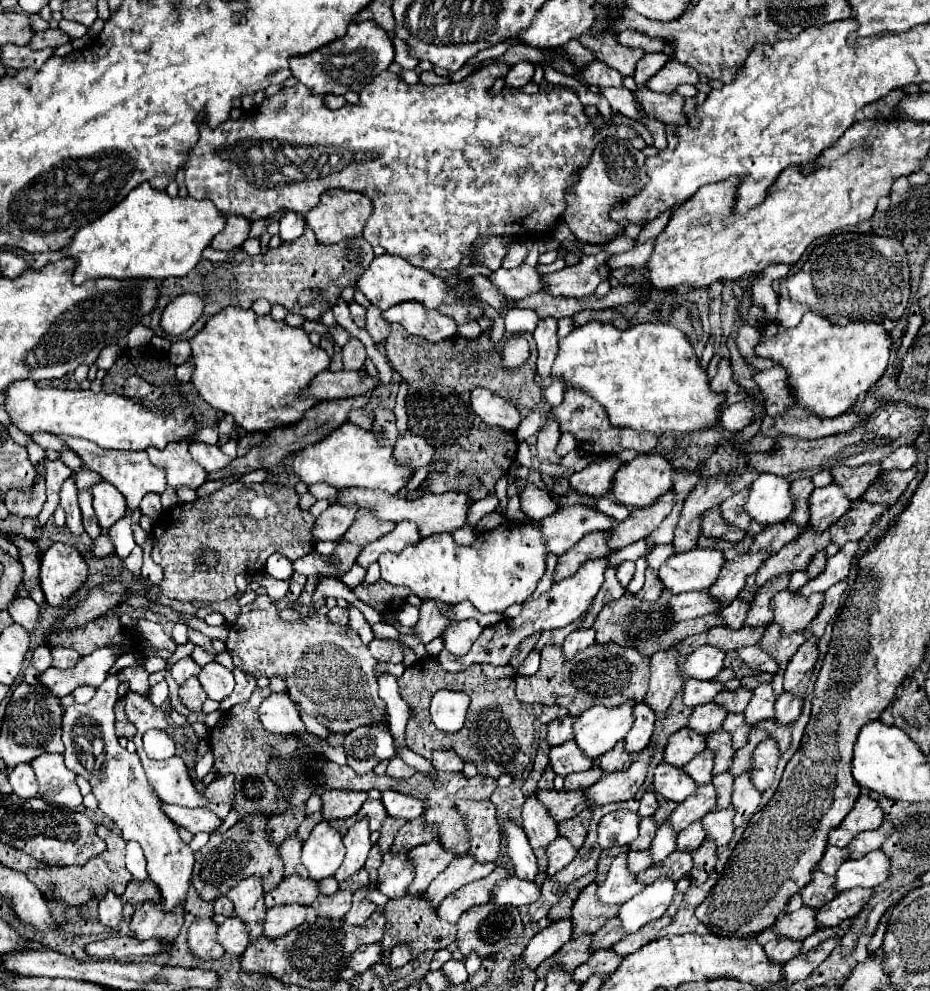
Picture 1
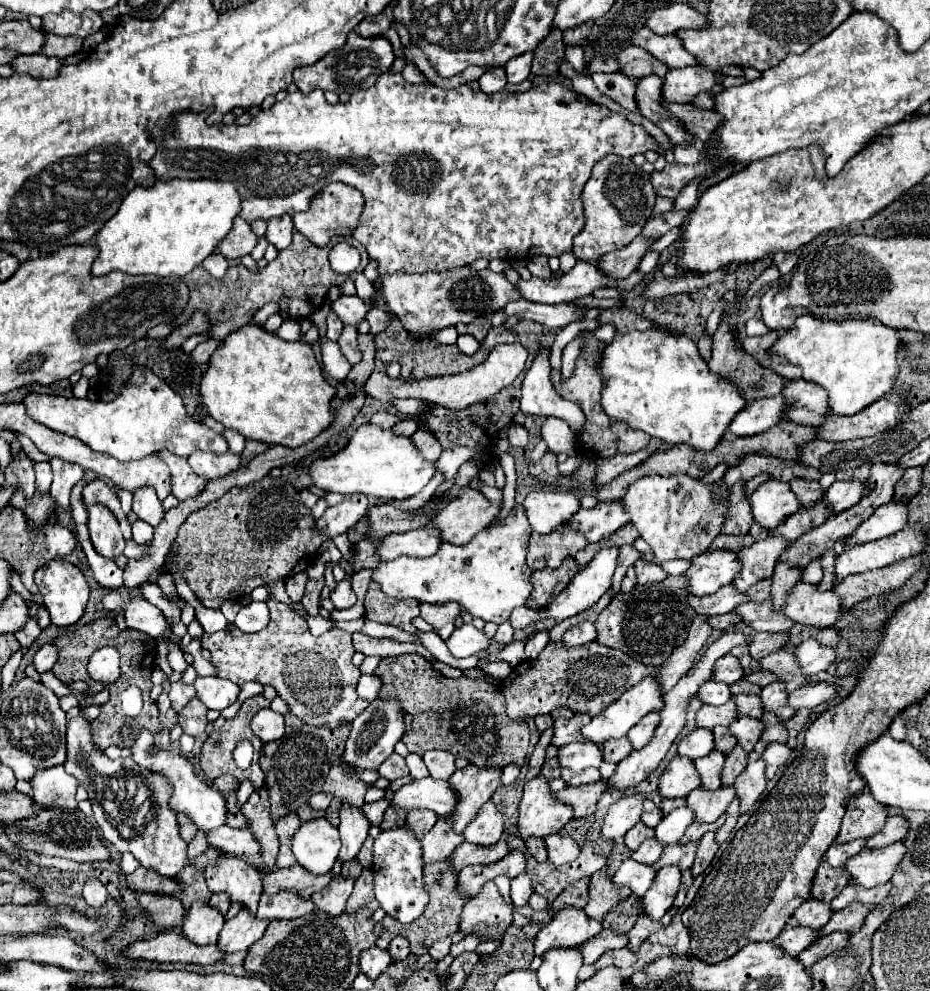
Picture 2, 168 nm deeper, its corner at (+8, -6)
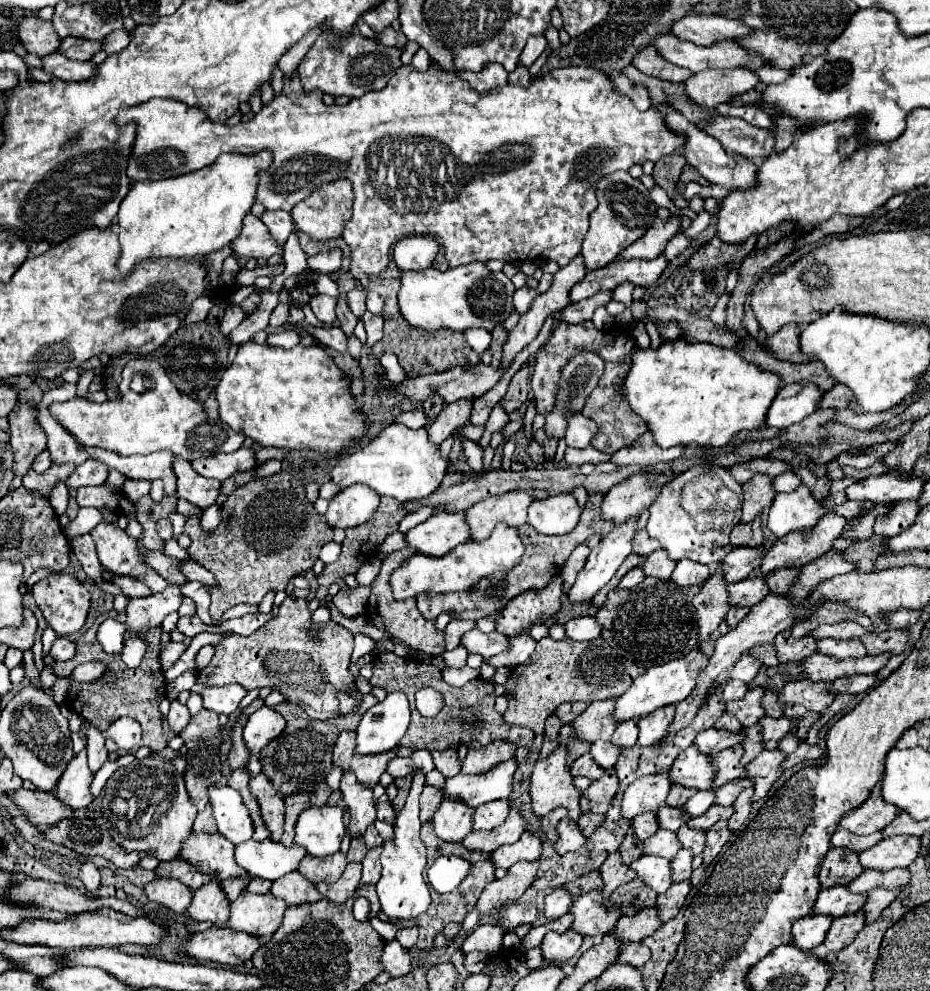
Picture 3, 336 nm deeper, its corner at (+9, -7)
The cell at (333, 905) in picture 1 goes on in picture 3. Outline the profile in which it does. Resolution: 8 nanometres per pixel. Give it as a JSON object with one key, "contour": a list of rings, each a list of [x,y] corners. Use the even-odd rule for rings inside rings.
{"contour":[[[350,863],[336,883],[332,883],[332,885],[318,883],[316,889],[322,893],[324,899],[328,899],[330,903],[340,905],[340,903],[344,903],[356,891],[358,881],[360,881],[360,871],[362,871],[360,863]]]}

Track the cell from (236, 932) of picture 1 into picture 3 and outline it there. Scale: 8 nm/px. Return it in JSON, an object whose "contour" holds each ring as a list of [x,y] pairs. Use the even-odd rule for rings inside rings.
{"contour":[[[242,893],[230,905],[228,927],[232,931],[244,931],[248,935],[260,935],[260,939],[270,939],[282,923],[286,903],[272,895],[252,895]]]}

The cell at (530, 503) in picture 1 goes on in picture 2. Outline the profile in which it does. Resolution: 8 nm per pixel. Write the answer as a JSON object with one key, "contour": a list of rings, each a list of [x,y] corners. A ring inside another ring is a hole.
{"contour":[[[533,490],[527,494],[523,508],[535,532],[551,534],[557,526],[567,524],[581,506],[579,498],[573,492]]]}

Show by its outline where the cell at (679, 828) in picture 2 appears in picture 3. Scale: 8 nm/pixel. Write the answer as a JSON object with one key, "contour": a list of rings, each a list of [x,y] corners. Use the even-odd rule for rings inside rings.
{"contour":[[[706,789],[706,791],[698,791],[690,801],[686,801],[686,805],[682,807],[688,815],[688,819],[692,817],[700,817],[702,813],[706,813],[706,809],[714,803],[714,789]]]}

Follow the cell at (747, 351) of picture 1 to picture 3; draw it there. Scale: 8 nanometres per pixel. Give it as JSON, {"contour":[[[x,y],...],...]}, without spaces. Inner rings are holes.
{"contour":[[[788,325],[782,327],[776,335],[766,337],[764,345],[772,351],[772,355],[780,361],[790,361],[790,363],[806,363],[808,359],[800,353],[798,347],[798,337],[800,337],[800,329],[798,325]]]}

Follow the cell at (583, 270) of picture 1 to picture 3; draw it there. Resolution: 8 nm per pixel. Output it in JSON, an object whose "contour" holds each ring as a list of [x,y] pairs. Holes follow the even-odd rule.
{"contour":[[[672,215],[668,221],[656,219],[656,223],[630,247],[622,251],[622,259],[654,259],[658,257],[666,243],[678,233],[680,217]]]}

